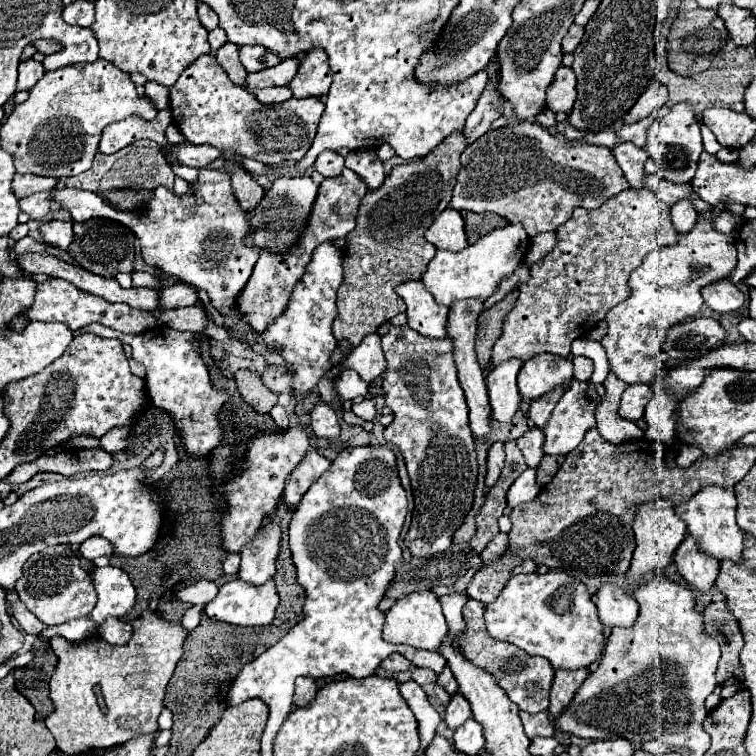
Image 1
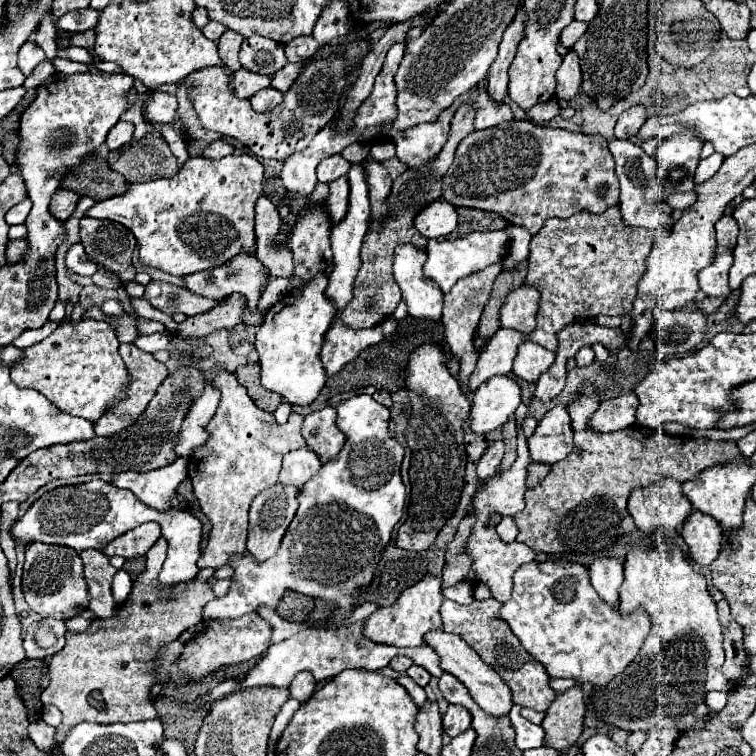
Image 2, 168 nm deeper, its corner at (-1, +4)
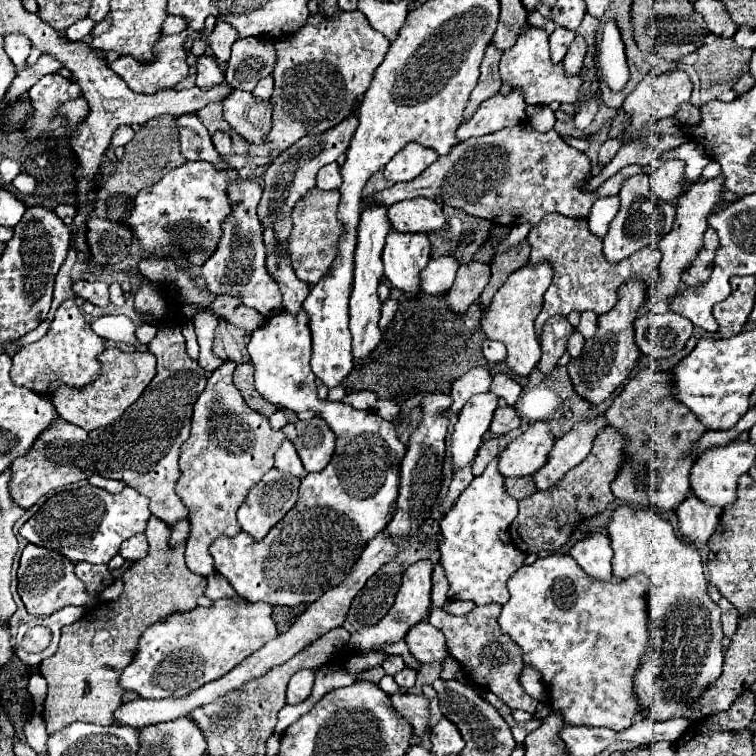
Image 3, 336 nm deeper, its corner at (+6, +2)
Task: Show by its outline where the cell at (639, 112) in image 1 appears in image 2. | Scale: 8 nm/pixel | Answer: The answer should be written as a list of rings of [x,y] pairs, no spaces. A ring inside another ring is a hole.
[[[642,105],[630,107],[628,111],[624,111],[620,115],[620,119],[616,123],[616,131],[614,131],[616,139],[630,139],[630,137],[634,137],[640,131],[644,121],[646,121],[646,107],[642,107]]]

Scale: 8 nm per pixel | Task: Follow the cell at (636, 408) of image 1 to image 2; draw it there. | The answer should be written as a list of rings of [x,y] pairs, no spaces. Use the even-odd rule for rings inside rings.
[[[618,395],[600,403],[588,421],[588,427],[596,433],[612,433],[636,425],[636,395]]]

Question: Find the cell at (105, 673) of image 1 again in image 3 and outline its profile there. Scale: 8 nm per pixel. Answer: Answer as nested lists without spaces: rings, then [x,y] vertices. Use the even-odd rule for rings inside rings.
[[[159,517],[149,519],[145,535],[149,539],[149,553],[141,561],[135,561],[131,565],[131,569],[127,569],[123,573],[125,589],[123,589],[121,597],[115,601],[99,603],[97,607],[91,609],[91,613],[87,613],[85,617],[81,617],[73,625],[63,627],[57,653],[39,665],[39,673],[49,683],[49,693],[47,693],[45,711],[43,711],[43,719],[45,719],[49,733],[55,733],[55,731],[59,731],[59,729],[63,729],[75,721],[95,723],[95,725],[115,725],[115,711],[121,707],[123,693],[125,693],[119,687],[117,677],[123,673],[125,665],[129,665],[129,661],[133,661],[143,629],[157,623],[157,621],[163,621],[165,617],[171,617],[177,613],[187,613],[187,611],[195,609],[197,599],[201,595],[205,595],[207,579],[201,575],[195,575],[187,569],[185,559],[183,559],[185,545],[181,545],[177,549],[169,549],[169,545],[167,545],[169,529]]]

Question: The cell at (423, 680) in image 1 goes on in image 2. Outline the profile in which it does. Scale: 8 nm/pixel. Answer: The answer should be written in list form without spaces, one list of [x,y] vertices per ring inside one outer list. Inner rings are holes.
[[[412,665],[412,667],[406,671],[406,675],[408,675],[410,679],[414,679],[420,687],[426,687],[426,683],[430,681],[430,673],[428,673],[424,667],[418,667],[418,665]]]

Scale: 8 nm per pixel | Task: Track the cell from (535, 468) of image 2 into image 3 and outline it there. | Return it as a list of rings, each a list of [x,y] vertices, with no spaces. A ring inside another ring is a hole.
[[[509,477],[505,479],[505,487],[515,499],[525,499],[537,491],[537,487],[533,485],[533,477]]]

